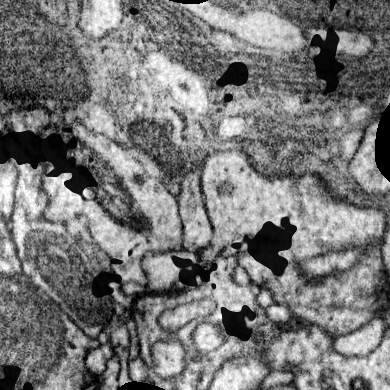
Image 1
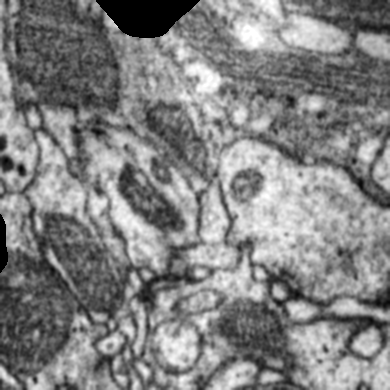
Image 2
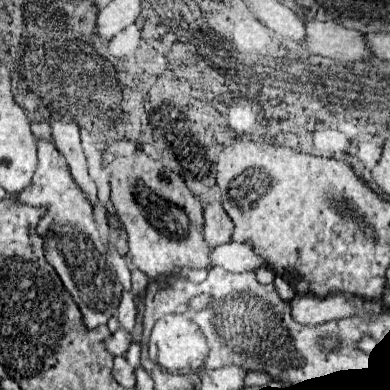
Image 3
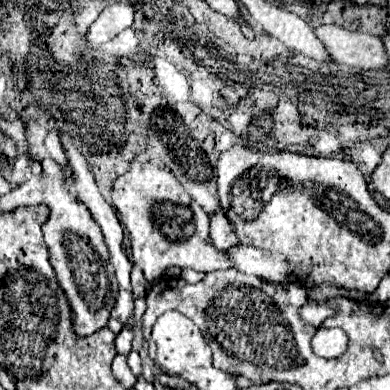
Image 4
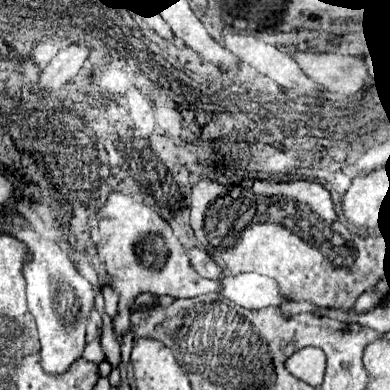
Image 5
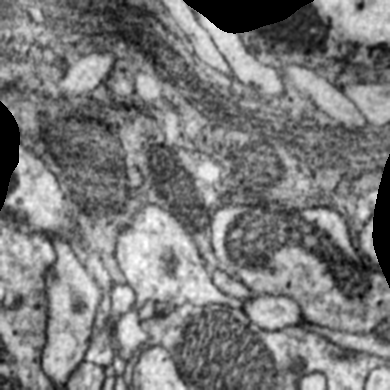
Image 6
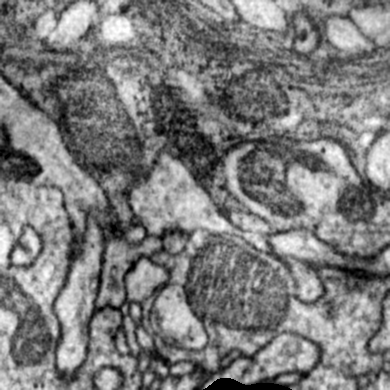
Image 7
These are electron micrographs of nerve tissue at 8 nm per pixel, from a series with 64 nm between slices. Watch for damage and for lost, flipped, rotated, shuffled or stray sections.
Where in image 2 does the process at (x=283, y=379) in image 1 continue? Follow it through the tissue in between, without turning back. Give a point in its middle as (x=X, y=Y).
(x=268, y=376)

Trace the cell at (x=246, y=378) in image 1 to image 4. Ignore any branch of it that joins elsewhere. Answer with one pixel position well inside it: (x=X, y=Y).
(x=171, y=346)

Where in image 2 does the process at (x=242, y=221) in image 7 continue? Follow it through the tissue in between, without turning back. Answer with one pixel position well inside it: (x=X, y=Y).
(x=215, y=223)

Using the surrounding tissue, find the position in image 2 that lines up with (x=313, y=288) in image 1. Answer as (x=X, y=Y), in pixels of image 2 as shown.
(x=325, y=286)

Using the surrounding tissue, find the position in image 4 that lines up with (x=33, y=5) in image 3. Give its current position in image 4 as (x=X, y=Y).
(x=33, y=5)

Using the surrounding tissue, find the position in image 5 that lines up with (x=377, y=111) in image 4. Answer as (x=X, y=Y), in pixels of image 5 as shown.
(x=346, y=129)

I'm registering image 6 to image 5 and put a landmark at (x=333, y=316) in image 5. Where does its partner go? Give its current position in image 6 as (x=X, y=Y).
(x=342, y=341)

